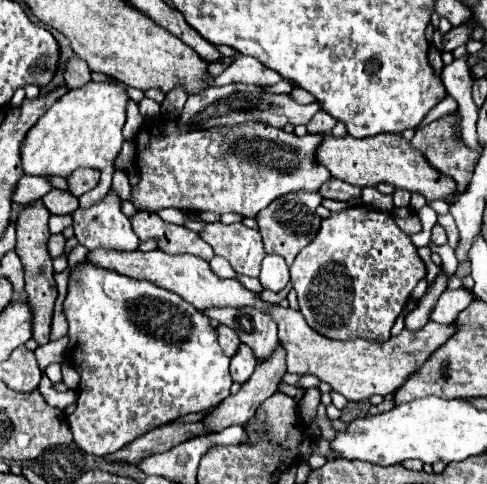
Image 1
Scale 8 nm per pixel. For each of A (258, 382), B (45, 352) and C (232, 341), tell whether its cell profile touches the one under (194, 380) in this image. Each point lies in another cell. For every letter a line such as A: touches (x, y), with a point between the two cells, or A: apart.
A: touches (221, 401)
B: touches (66, 347)
C: touches (220, 346)

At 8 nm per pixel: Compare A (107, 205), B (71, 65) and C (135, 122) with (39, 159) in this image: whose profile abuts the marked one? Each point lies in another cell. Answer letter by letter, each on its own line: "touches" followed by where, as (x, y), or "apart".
A: touches (95, 203)
B: touches (81, 86)
C: touches (125, 120)

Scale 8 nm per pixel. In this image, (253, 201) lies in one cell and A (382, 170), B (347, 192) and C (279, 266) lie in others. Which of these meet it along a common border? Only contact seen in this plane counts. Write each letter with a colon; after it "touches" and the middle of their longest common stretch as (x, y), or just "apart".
A: touches (313, 153)
B: touches (323, 183)
C: apart

